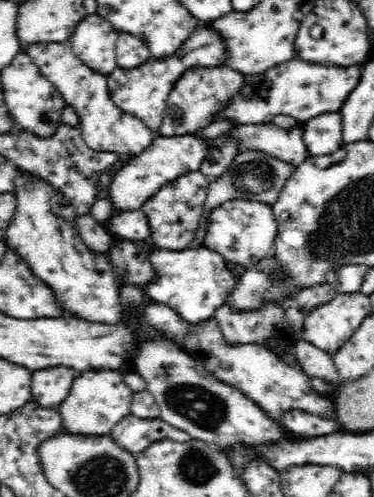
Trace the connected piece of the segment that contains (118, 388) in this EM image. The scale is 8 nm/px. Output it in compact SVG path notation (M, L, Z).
M87 371L81 373L65 401L58 407L63 417L62 429L73 435L106 435L125 417L131 415L134 391L125 385L123 371Z

